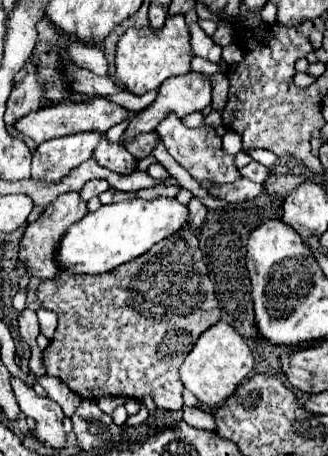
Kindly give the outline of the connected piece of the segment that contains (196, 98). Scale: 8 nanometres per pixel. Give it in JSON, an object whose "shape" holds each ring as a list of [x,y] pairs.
{"shape":[[[188,72],[184,76],[172,76],[170,80],[166,80],[166,84],[162,84],[162,88],[158,90],[158,98],[146,106],[144,110],[140,110],[136,114],[136,118],[130,120],[124,136],[122,136],[122,142],[126,140],[132,140],[138,132],[154,132],[156,126],[170,114],[176,114],[178,118],[184,118],[186,114],[192,114],[192,112],[202,112],[206,106],[210,106],[210,90],[212,90],[212,82],[206,74],[200,74],[200,72]]]}

